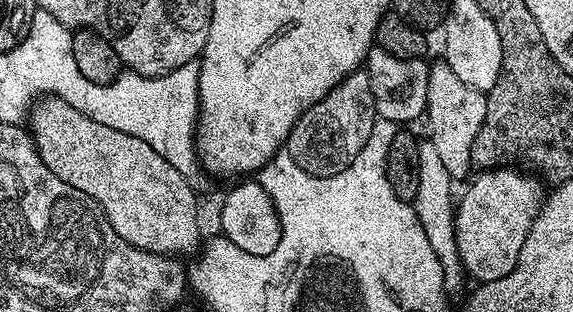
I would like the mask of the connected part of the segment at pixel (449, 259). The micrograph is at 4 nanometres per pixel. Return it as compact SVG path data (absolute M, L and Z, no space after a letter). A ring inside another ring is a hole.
M430 141L420 142L417 193L413 200L413 206L421 221L421 229L425 229L425 237L429 237L429 245L433 249L433 253L437 253L437 261L441 261L443 289L448 293L461 290L463 279L465 280L463 262L459 260L459 251L455 248L455 221L453 216L457 207L453 199L451 203L451 186L453 186L451 174L449 169L445 169L441 157L437 157L437 149L433 149Z

